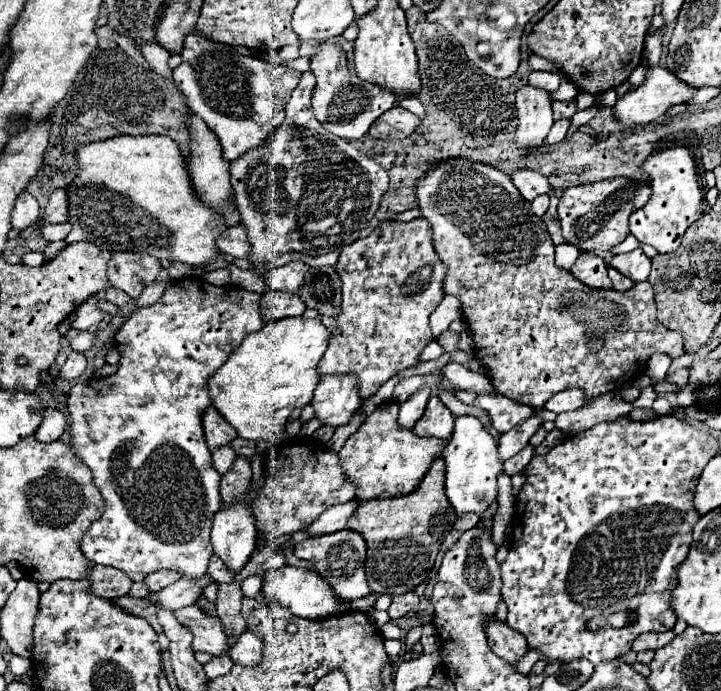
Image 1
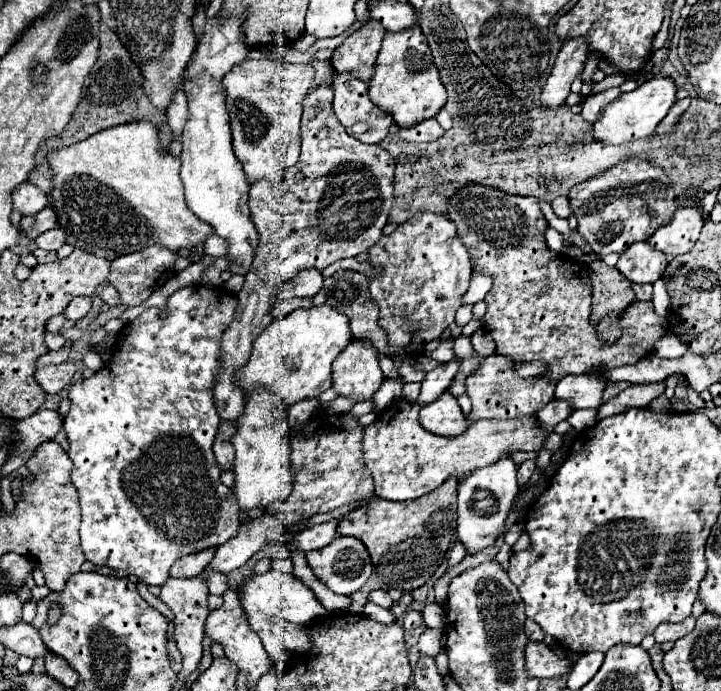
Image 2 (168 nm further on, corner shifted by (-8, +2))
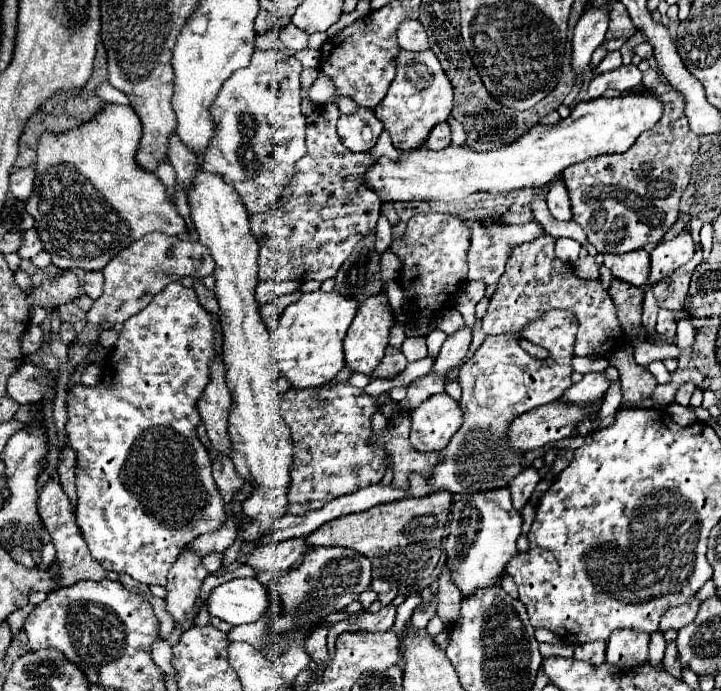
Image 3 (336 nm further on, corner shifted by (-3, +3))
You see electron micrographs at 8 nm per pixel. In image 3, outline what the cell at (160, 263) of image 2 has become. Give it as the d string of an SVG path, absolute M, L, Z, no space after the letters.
M150 233L130 247L122 249L104 269L104 295L96 299L94 307L86 313L88 323L124 323L138 311L142 311L154 295L158 295L170 281L180 281L182 275L206 277L214 271L214 259L210 251L198 241L182 241L178 237Z

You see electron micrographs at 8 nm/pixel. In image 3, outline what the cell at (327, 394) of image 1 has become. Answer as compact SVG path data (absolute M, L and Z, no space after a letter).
M380 295L362 303L362 307L358 309L358 313L356 313L346 337L344 337L344 359L346 359L348 369L352 369L354 373L364 373L364 375L374 373L380 359L384 357L384 349L388 345L388 331L392 327L392 321L394 321L392 309L390 309L388 301L382 299Z

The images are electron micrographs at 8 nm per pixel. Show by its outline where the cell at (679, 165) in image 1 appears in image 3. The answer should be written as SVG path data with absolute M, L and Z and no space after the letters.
M682 231L670 241L660 241L650 253L650 281L654 285L662 277L670 275L676 267L688 263L694 255L694 241L688 231Z

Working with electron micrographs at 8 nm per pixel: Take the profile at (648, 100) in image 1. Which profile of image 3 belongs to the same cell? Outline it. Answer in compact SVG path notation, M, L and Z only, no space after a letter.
M630 93L612 99L594 99L578 103L570 117L556 125L536 125L512 145L492 151L470 151L464 147L446 147L430 151L426 147L404 153L398 161L378 157L366 171L366 183L382 201L460 201L476 191L508 193L514 189L540 187L558 177L566 167L604 153L624 153L636 137L652 129L662 117L662 101L656 93Z

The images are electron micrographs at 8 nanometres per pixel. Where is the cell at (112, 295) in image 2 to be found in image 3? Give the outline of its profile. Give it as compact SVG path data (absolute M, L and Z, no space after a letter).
M88 271L82 279L82 289L88 297L98 299L102 295L102 287L104 287L104 277L102 271Z

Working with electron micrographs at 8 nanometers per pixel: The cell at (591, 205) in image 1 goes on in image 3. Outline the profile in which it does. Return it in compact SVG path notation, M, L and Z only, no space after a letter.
M670 91L660 97L664 103L664 113L660 121L650 131L644 131L630 147L630 151L592 157L590 161L570 165L570 169L562 173L562 181L570 193L574 221L584 229L588 243L592 243L600 253L628 253L646 245L656 245L678 219L680 195L688 185L692 163L696 159L700 143L686 125L682 95L678 91Z

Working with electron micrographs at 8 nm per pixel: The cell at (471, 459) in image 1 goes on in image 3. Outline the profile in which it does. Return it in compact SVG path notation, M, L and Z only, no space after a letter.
M508 487L458 497L458 501L454 501L450 535L446 537L444 549L452 579L460 587L462 595L470 595L476 587L488 587L500 579L506 563L518 553L516 539L520 537L520 527L522 519L512 507Z

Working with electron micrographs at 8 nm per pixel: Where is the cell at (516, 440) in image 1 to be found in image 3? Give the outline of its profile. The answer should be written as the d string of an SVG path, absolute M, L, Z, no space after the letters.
M586 373L580 383L574 383L570 389L566 389L566 393L562 393L560 401L572 405L588 405L598 397L602 397L608 387L610 383L604 377L604 373Z

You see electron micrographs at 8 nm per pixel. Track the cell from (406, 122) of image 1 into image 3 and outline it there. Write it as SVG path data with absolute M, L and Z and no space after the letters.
M438 123L430 131L430 137L424 143L428 149L444 149L450 145L450 127L448 123Z

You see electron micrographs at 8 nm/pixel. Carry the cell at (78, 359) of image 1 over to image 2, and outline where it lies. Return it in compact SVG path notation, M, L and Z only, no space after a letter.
M63 362L57 366L37 368L35 380L45 390L45 394L59 394L67 384L73 382L75 366L71 362Z

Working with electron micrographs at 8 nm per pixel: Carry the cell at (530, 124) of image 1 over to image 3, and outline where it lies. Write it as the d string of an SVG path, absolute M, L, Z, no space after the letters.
M588 9L574 27L572 37L572 69L578 75L590 65L590 57L598 45L602 45L608 29L606 9Z

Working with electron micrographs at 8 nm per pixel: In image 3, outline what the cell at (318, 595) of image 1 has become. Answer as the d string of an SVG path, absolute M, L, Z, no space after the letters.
M230 579L218 585L208 599L210 615L230 623L254 623L266 609L270 609L270 587L258 579Z

